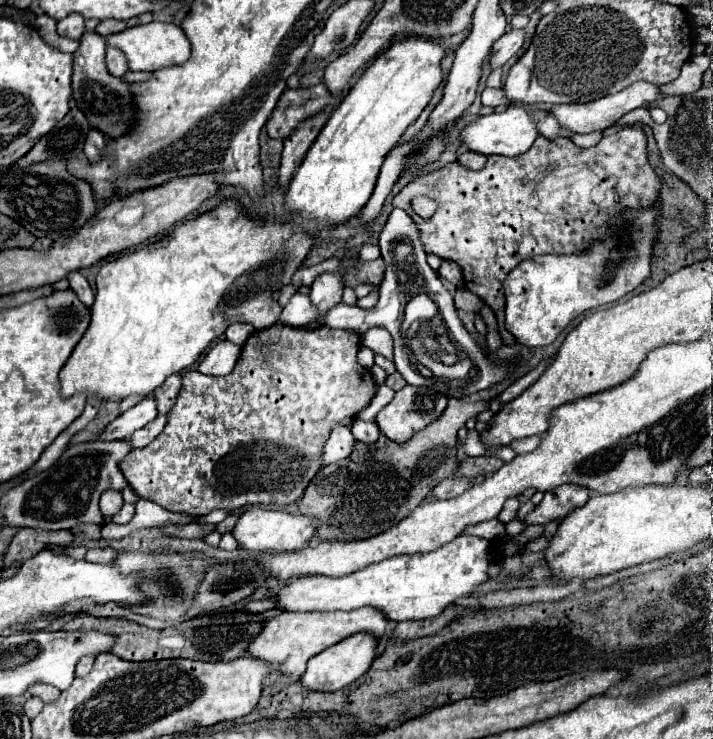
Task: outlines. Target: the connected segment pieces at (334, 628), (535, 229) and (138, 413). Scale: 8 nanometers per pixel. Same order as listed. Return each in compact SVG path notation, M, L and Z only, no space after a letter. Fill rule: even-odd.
M362 606L358 610L342 612L284 612L280 616L268 618L268 624L264 624L264 632L256 636L256 642L252 642L250 654L262 660L268 660L270 664L276 664L276 670L282 674L294 674L300 676L306 668L308 658L316 656L320 650L326 650L328 646L334 646L342 642L348 636L354 636L358 632L366 632L374 638L382 638L388 630L390 620L384 616L382 610L372 606Z
M628 126L628 128L624 128L624 130L616 132L616 134L604 136L604 138L602 138L596 146L592 146L592 148L578 148L570 138L546 140L544 136L538 136L538 138L536 138L536 144L532 144L532 148L530 148L528 152L520 154L520 156L512 156L512 158L510 158L510 156L498 156L498 154L488 156L488 162L486 162L486 166L484 166L482 170L468 170L468 168L464 168L462 164L452 162L452 164L448 164L448 166L444 166L444 168L440 168L440 170L436 170L436 172L430 172L430 174L424 174L424 176L414 178L408 186L404 186L404 188L396 194L396 198L392 200L392 204L394 204L396 208L402 208L402 210L418 224L420 236L422 236L422 242L424 242L424 248L426 248L428 254L436 254L436 256L440 256L440 258L444 258L444 260L452 260L452 262L456 262L456 264L462 268L464 286L466 286L470 292L474 292L476 296L480 296L480 298L494 310L496 320L498 320L498 332L500 332L504 344L506 344L506 346L514 346L514 344L516 344L516 338L504 328L504 288L502 288L502 284L504 284L508 272L510 272L514 266L518 266L522 260L532 258L532 256L538 256L538 254L576 254L576 252L584 250L592 240L598 240L598 238L604 238L604 236L606 236L606 232L608 232L608 228L606 228L606 226L608 226L608 220L614 218L620 210L624 210L624 208L642 208L642 206L648 206L648 204L652 204L652 202L658 200L658 192L660 192L660 178L654 174L654 170L650 168L648 158L646 158L646 134L644 134L642 128L638 128L638 126ZM416 196L428 196L428 198L432 198L432 200L436 202L436 212L434 212L432 218L428 218L428 220L426 220L426 218L420 218L420 216L412 210L410 204L412 204L412 200L414 200Z
M144 398L142 402L138 402L136 406L132 406L130 410L126 410L124 414L120 414L114 422L110 422L104 430L104 434L100 436L102 440L120 440L120 438L130 438L136 430L144 428L148 422L152 422L158 416L158 408L156 408L156 400L154 398Z

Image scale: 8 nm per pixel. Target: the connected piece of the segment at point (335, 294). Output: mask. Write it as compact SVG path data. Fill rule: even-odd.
M338 272L322 274L322 276L316 278L316 282L312 284L308 296L310 296L314 308L320 312L320 316L324 316L336 304L340 304L342 288L344 288L344 284L340 282L340 274Z

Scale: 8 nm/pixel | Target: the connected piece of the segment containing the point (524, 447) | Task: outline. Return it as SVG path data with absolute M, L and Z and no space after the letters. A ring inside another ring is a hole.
M528 436L528 438L520 438L520 440L510 442L510 448L512 448L514 452L518 452L518 454L522 454L522 452L532 452L532 448L536 448L538 440L540 440L540 436Z

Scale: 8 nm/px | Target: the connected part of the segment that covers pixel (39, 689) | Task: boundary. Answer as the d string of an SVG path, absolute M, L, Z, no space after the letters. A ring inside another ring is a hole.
M34 684L32 688L28 688L32 696L38 696L42 702L54 702L58 696L60 696L60 690L58 688L52 688L50 684Z

